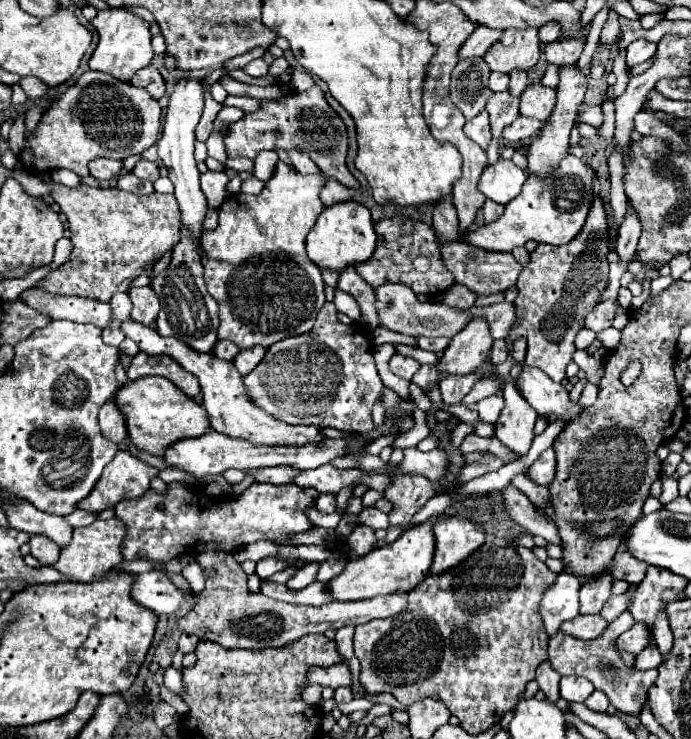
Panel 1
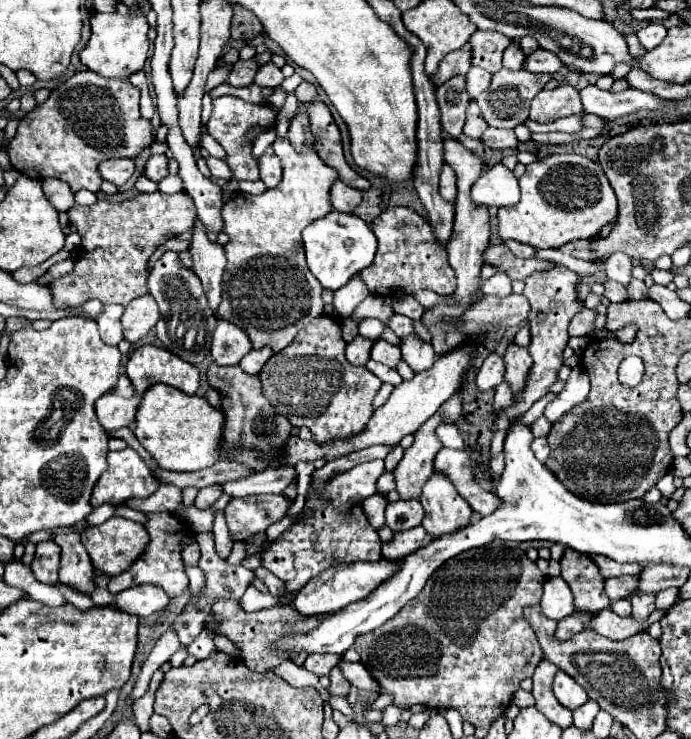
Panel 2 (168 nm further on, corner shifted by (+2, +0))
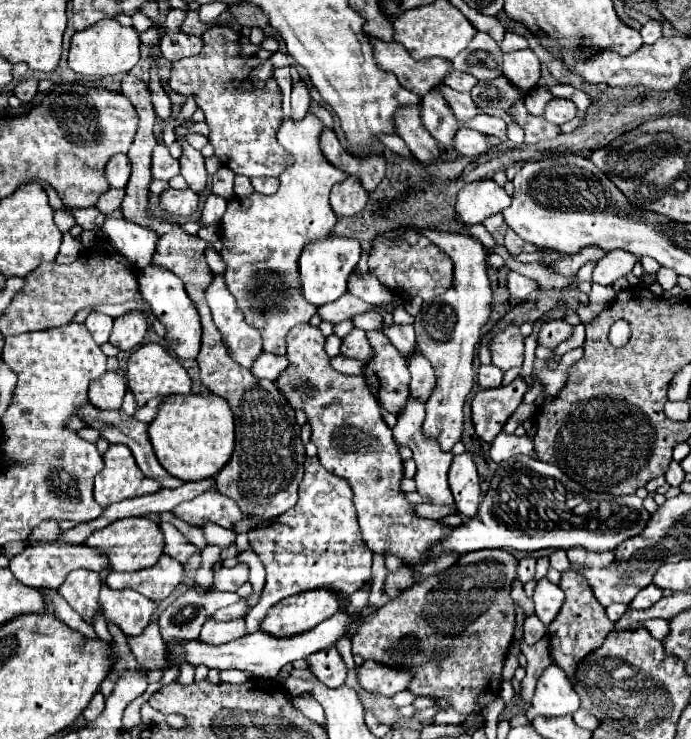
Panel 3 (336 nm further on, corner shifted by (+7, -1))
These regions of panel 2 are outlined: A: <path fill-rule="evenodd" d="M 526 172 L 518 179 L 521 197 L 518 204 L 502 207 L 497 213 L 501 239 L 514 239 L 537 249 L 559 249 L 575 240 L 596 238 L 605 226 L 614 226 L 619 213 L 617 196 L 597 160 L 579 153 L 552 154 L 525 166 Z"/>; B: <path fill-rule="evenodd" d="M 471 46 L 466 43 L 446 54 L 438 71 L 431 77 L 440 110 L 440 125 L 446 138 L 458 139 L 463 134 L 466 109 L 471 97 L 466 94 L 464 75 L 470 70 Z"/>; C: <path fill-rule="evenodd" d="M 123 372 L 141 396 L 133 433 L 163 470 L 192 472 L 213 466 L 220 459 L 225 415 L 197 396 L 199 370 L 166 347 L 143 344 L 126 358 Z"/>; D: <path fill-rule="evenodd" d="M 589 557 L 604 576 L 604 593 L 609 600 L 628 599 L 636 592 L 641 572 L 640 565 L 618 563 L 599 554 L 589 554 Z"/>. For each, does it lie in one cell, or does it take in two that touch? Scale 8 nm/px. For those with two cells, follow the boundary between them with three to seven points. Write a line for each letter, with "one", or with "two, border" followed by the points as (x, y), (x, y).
A: one
B: two, border (463, 76), (454, 75), (435, 87)
C: two, border (195, 395), (185, 393), (171, 385), (154, 383), (145, 390), (142, 397)
D: two, border (638, 575), (624, 574), (605, 579)

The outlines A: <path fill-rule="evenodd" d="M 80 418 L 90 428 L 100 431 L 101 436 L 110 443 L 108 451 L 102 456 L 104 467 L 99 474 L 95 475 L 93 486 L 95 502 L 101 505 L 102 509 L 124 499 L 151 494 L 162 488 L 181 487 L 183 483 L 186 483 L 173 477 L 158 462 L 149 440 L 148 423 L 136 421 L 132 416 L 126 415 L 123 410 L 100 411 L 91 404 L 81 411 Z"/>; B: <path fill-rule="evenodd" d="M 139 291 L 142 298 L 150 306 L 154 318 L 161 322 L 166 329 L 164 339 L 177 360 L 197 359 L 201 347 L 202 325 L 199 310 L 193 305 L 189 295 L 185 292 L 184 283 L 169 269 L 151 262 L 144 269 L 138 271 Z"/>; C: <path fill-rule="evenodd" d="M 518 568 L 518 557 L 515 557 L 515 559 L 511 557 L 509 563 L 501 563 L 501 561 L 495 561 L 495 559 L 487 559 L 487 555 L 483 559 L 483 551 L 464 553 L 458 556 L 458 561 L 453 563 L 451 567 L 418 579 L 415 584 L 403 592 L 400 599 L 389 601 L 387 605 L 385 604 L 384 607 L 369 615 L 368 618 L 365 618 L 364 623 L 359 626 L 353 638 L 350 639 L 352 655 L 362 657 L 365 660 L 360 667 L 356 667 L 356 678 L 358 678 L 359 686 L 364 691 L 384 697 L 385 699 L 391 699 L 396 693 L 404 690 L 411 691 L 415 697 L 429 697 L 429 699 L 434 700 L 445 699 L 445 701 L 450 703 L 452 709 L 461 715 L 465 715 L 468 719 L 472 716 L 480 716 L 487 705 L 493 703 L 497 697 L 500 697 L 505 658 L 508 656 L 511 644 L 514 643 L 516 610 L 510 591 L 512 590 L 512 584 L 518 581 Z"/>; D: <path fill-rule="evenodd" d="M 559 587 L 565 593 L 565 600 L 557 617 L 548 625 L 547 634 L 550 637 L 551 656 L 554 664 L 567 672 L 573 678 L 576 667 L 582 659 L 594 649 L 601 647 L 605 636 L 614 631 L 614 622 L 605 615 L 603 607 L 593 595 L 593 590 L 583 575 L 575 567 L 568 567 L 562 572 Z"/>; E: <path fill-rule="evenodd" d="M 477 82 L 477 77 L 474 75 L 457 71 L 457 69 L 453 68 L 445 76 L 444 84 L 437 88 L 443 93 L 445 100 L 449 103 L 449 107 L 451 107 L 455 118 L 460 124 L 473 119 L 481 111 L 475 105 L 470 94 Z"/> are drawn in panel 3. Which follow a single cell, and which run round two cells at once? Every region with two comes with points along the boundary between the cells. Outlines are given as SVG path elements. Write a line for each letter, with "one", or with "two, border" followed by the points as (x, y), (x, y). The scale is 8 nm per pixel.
A: two, border (110, 444), (124, 444), (130, 450), (136, 465), (162, 487)
B: one
C: two, border (365, 660), (373, 660), (392, 669), (404, 670), (410, 676), (407, 689)
D: one
E: two, border (443, 84), (455, 90), (469, 92)

